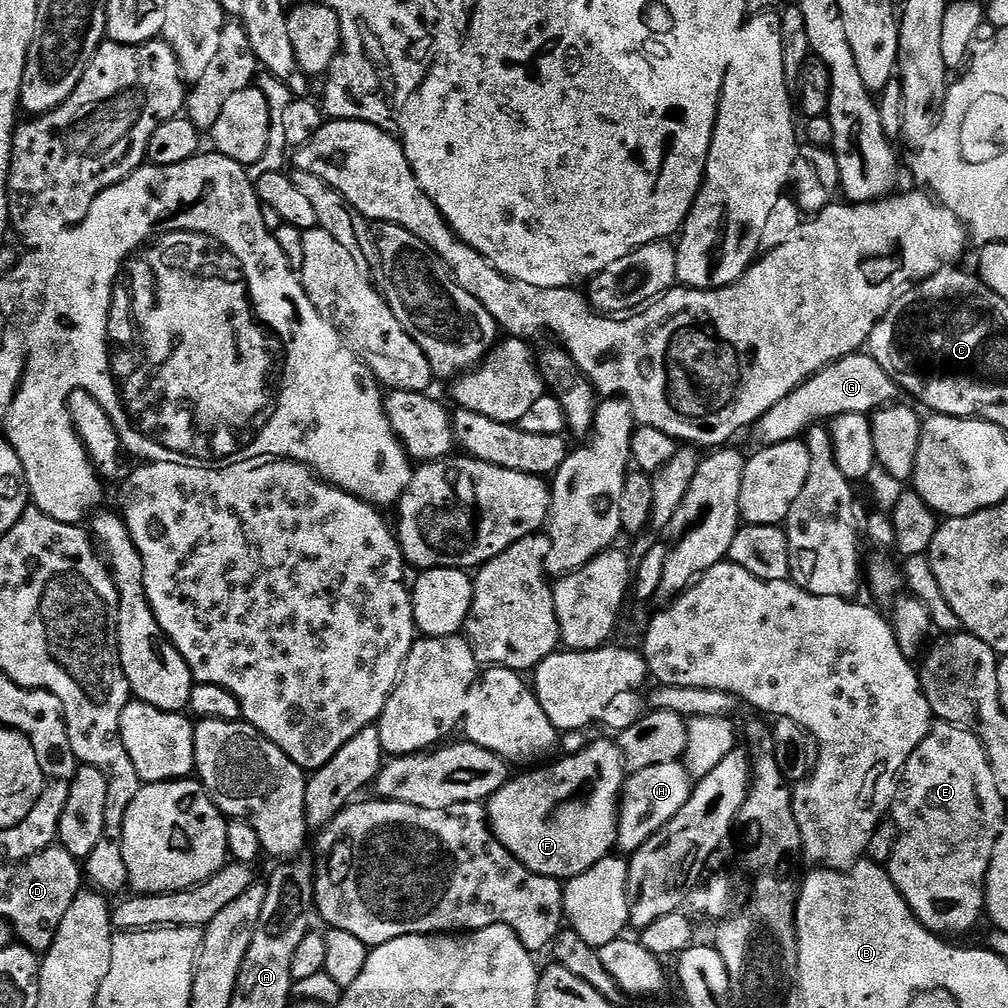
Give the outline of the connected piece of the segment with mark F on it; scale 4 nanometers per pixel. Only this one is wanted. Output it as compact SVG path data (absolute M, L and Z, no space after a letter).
M596 740L581 752L552 763L521 771L521 776L513 775L488 799L486 811L492 833L522 866L539 876L567 882L613 855L620 833L620 794L624 791L626 765L619 743L608 740Z

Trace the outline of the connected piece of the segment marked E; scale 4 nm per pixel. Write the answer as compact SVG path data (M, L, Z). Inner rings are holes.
M933 723L931 732L918 750L910 754L900 773L900 784L890 809L891 819L898 826L898 842L886 865L888 876L918 922L922 922L922 926L931 932L956 938L952 936L970 931L979 922L980 916L982 920L985 911L984 881L988 879L988 867L996 840L1000 837L1000 829L1006 824L1004 804L1006 797L998 794L994 770L979 738L957 724Z

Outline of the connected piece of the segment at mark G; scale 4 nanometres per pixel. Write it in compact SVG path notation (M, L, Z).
M853 354L826 365L821 372L816 372L810 379L798 385L793 392L786 394L786 398L782 398L782 402L778 402L778 406L766 410L766 414L762 414L762 418L756 421L754 433L756 432L757 438L761 440L759 443L764 446L781 444L787 440L798 440L807 433L809 428L819 425L821 422L831 421L834 416L871 414L876 409L893 403L897 399L896 395L898 395L896 382L890 378L890 374L886 374L886 370L882 370L882 366L878 366L878 362L874 362L872 356Z

